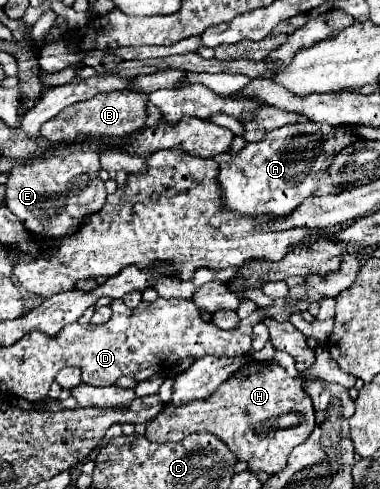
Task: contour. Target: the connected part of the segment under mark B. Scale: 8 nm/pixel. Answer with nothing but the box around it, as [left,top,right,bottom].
[40,91,148,143]

